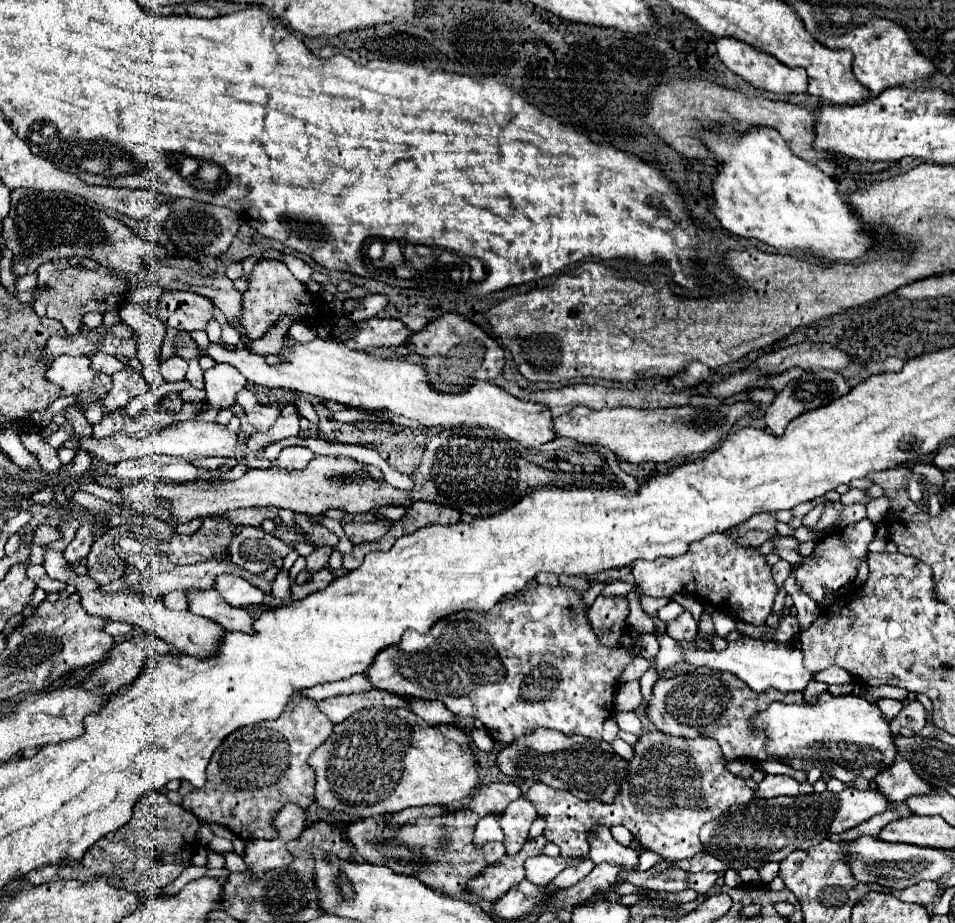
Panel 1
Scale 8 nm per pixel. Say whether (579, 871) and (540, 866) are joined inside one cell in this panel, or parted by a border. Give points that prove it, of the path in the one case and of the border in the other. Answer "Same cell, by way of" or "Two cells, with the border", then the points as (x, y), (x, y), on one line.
Two cells, with the border (551, 885), (552, 880), (560, 872), (569, 868), (569, 865), (581, 863), (584, 858)

